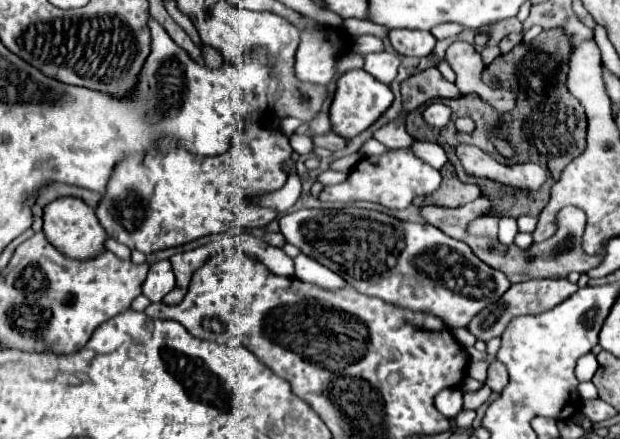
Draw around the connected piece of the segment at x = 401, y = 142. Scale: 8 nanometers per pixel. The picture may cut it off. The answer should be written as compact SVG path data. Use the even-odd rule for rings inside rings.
M390 122L390 124L382 126L380 130L374 132L374 138L378 142L382 142L386 148L406 148L414 142L414 138L406 132L404 124L400 124L400 122Z

